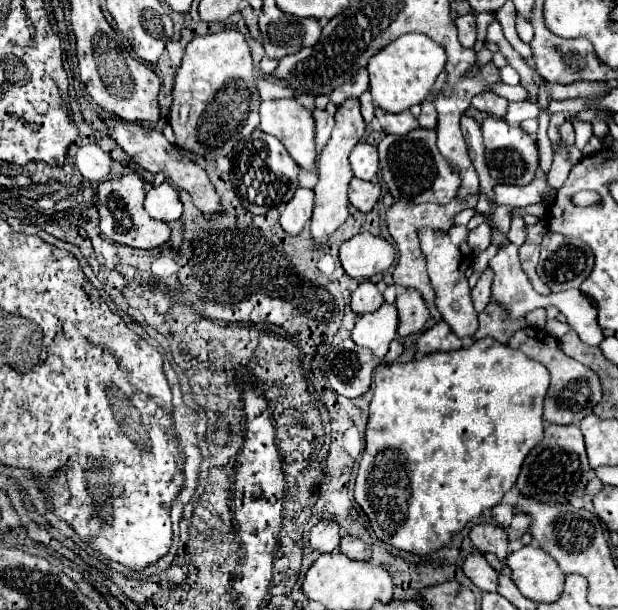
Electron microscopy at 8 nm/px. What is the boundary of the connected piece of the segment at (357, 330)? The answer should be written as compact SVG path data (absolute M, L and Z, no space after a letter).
M384 302L376 312L360 316L360 320L352 330L352 340L358 346L370 348L374 356L384 358L390 342L396 336L396 326L398 326L398 310L396 306Z

